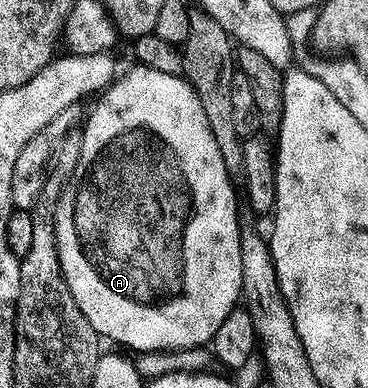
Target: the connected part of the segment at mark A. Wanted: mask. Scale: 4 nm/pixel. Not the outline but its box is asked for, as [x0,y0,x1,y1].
[54,66,242,353]

